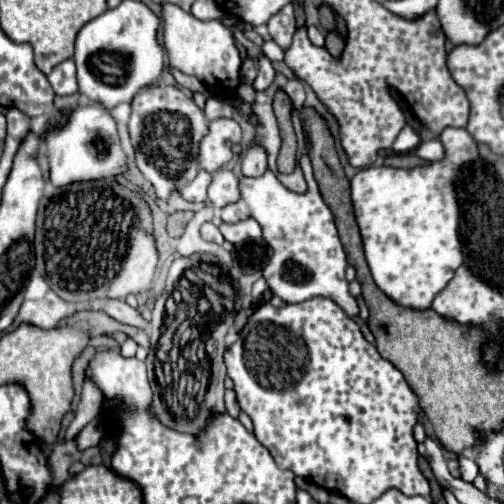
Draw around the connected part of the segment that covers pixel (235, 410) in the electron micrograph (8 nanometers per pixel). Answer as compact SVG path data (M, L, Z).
M227 390L225 392L225 408L227 408L227 414L233 416L233 418L239 418L239 404L237 404L237 398L235 398L235 392L233 390Z

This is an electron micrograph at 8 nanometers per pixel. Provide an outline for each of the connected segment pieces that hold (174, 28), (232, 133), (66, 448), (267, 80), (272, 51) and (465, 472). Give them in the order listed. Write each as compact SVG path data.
M175 4L163 6L163 42L171 60L171 66L183 74L201 80L215 96L227 98L237 92L241 82L241 56L235 46L231 30L219 20L197 20L193 14L183 12Z
M221 118L209 122L209 134L201 140L201 168L207 172L217 172L227 166L233 158L231 146L237 142L241 142L241 128L235 120Z
M75 440L57 442L49 454L49 468L53 472L51 488L63 484L69 478L69 466L81 458L81 452L77 448Z
M263 56L263 58L259 60L259 74L257 74L255 82L253 82L253 88L255 88L257 92L267 90L267 88L273 84L273 80L275 80L275 70L273 70L271 62Z
M269 40L269 42L263 44L263 54L265 54L271 62L275 62L275 60L283 60L283 50L281 50L273 40Z
M459 456L459 470L461 470L461 478L465 482L473 482L479 474L479 468L477 468L475 460L469 458L469 456Z

